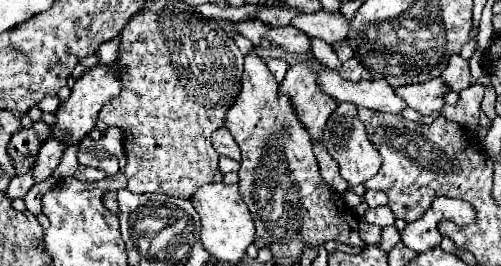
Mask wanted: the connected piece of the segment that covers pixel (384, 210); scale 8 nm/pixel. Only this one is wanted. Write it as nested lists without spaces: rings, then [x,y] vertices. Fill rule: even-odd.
[[[378,206],[378,208],[370,208],[366,214],[364,214],[364,220],[368,224],[374,224],[374,226],[380,226],[380,228],[386,228],[386,226],[392,226],[394,224],[394,214],[388,206]]]

